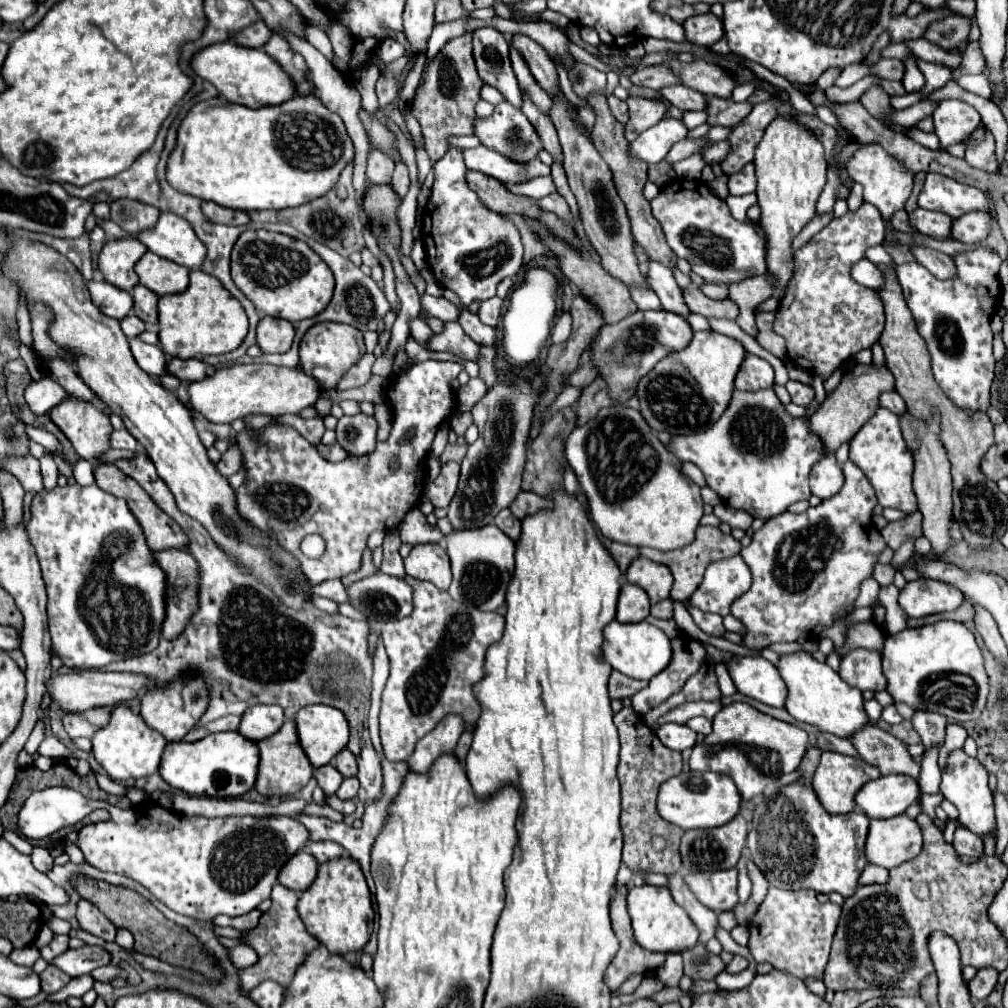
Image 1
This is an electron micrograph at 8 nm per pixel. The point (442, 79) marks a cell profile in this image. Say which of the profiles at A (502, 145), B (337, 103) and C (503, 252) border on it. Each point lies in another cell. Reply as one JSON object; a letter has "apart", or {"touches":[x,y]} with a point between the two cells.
{"A":{"touches":[473,124]},"B":"apart","C":{"touches":[441,157]}}

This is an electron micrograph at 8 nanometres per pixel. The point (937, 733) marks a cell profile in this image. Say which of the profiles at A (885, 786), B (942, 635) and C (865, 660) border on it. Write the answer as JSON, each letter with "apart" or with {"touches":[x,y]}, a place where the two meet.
{"A":"apart","B":{"touches":[933,712]},"C":"apart"}

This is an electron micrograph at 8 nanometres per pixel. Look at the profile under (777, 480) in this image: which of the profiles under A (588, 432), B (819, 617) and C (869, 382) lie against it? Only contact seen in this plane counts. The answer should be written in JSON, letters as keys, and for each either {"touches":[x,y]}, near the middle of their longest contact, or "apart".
{"A":{"touches":[673,454]},"B":{"touches":[776,516]},"C":{"touches":[817,436]}}

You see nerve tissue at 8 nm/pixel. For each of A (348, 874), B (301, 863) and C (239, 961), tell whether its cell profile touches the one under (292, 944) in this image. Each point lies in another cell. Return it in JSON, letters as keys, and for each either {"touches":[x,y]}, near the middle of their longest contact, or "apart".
{"A":{"touches":[303,921]},"B":{"touches":[288,887]},"C":{"touches":[255,951]}}

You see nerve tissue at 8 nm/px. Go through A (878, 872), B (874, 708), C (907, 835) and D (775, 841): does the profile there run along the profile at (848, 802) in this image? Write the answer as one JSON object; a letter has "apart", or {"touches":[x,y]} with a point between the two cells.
{"A":"apart","B":"apart","C":"apart","D":{"touches":[824,807]}}

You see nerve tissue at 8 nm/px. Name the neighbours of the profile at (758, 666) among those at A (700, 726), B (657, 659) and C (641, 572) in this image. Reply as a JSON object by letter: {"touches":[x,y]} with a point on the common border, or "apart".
{"A":"apart","B":"apart","C":"apart"}

